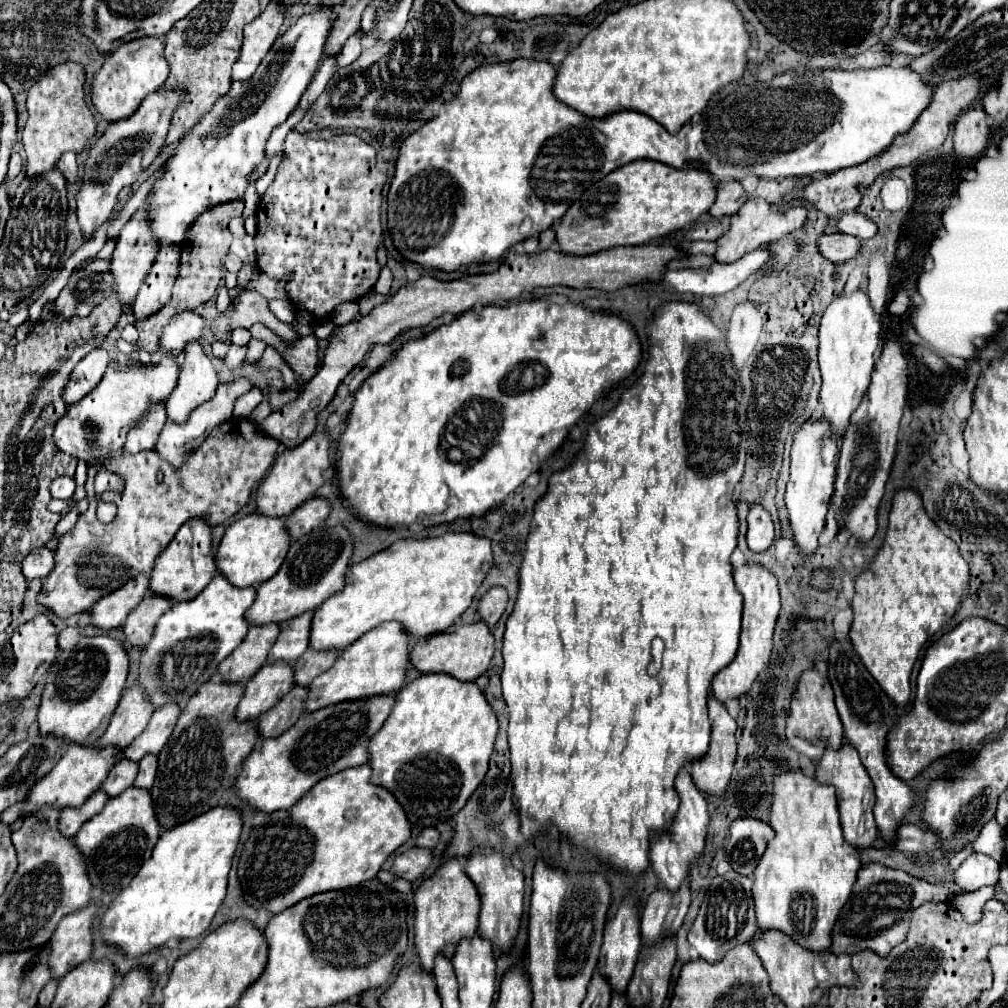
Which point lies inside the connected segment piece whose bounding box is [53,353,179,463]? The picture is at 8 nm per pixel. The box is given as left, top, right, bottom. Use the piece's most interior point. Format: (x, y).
(95, 427)

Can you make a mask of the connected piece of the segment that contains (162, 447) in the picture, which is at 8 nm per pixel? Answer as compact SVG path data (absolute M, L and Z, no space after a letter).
M237 379L237 381L231 383L231 385L219 385L217 395L215 395L211 401L203 403L201 407L195 407L195 411L187 417L185 423L175 423L173 419L167 419L167 423L163 425L163 429L161 429L161 433L159 433L157 445L155 445L157 455L159 455L163 461L167 461L167 463L173 467L173 471L179 471L179 469L183 467L185 459L205 441L205 437L209 437L209 433L213 431L213 427L217 427L219 423L231 419L231 415L233 415L233 401L235 401L239 395L247 393L249 389L251 389L251 383L249 383L247 379Z

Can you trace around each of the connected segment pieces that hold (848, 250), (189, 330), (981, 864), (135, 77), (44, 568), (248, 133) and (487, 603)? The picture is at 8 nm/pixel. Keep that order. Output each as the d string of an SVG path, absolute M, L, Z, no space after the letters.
M841 233L821 235L817 239L819 253L831 263L843 263L843 261L853 259L859 253L859 247L861 247L859 239L853 239L849 235L841 235Z
M183 311L173 315L173 319L165 325L163 335L159 337L159 351L181 351L183 343L189 339L199 339L203 331L203 319L197 317L193 311Z
M971 853L955 871L955 885L963 891L979 891L987 885L997 885L999 863L987 855Z
M141 37L141 39L135 39L131 43L117 47L117 51L113 51L107 57L107 61L103 63L103 67L99 69L99 73L95 75L91 83L91 101L95 109L103 115L103 119L111 123L127 119L129 115L137 111L137 107L149 93L157 91L165 83L169 75L167 71L169 65L163 55L163 49L165 49L163 39Z
M39 547L37 551L31 551L21 563L21 573L25 575L27 581L43 579L45 575L49 575L51 569L53 569L53 551L47 547Z
M317 7L313 13L303 15L297 19L293 27L285 31L285 35L277 37L261 65L257 67L255 75L249 81L235 81L227 95L219 97L217 103L205 113L197 123L181 137L179 145L171 153L171 157L163 163L163 177L155 181L149 197L147 197L147 217L151 225L151 233L157 243L183 243L189 227L193 221L211 207L221 203L229 203L241 199L247 189L249 173L261 163L265 157L265 143L271 131L283 123L291 111L297 107L303 91L307 89L311 77L315 75L319 61L323 57L325 39L329 35L329 27L333 27L333 9L331 7Z
M493 587L483 595L483 601L479 599L477 613L489 625L489 629L493 629L505 611L505 605L507 605L507 591L503 587Z

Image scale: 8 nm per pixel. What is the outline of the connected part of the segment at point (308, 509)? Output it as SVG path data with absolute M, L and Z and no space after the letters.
M325 499L305 501L301 507L297 507L297 511L285 517L285 529L291 541L317 529L327 519L327 515L329 515L329 503Z

